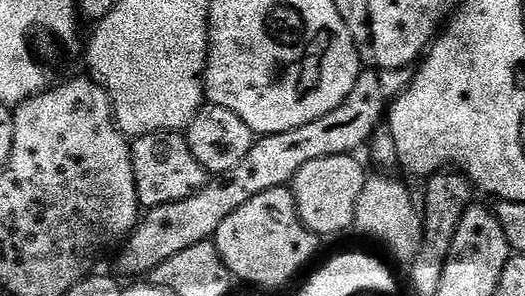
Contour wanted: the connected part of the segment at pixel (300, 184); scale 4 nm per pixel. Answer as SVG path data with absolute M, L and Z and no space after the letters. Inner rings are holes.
M354 155L317 158L317 162L308 162L297 170L293 181L295 205L303 224L316 237L331 236L354 225L357 198L361 198L361 190L369 179L355 159Z

